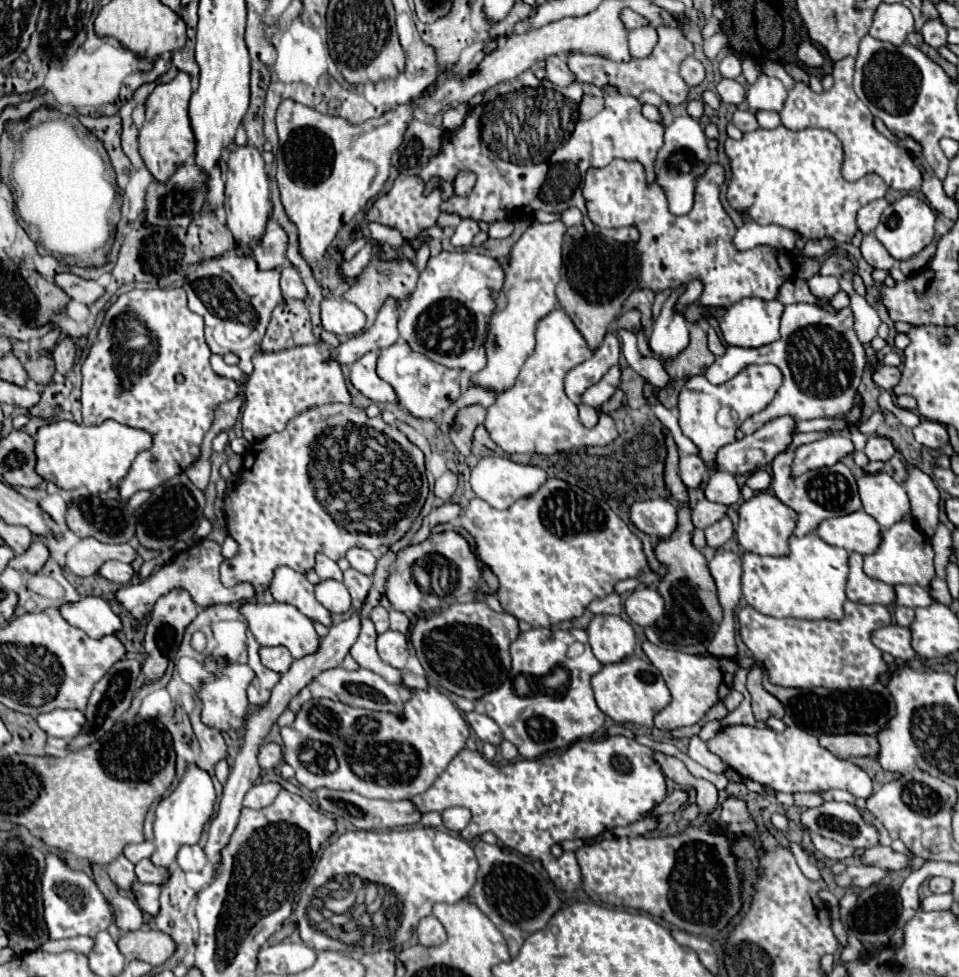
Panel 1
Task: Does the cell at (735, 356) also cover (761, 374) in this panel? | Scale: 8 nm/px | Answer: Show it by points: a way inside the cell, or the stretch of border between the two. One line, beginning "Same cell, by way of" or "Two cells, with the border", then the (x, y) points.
Two cells, with the border (705, 374), (706, 379), (710, 383), (721, 385), (736, 377), (748, 365), (776, 365), (782, 372), (782, 384), (772, 402), (763, 411), (756, 414)

